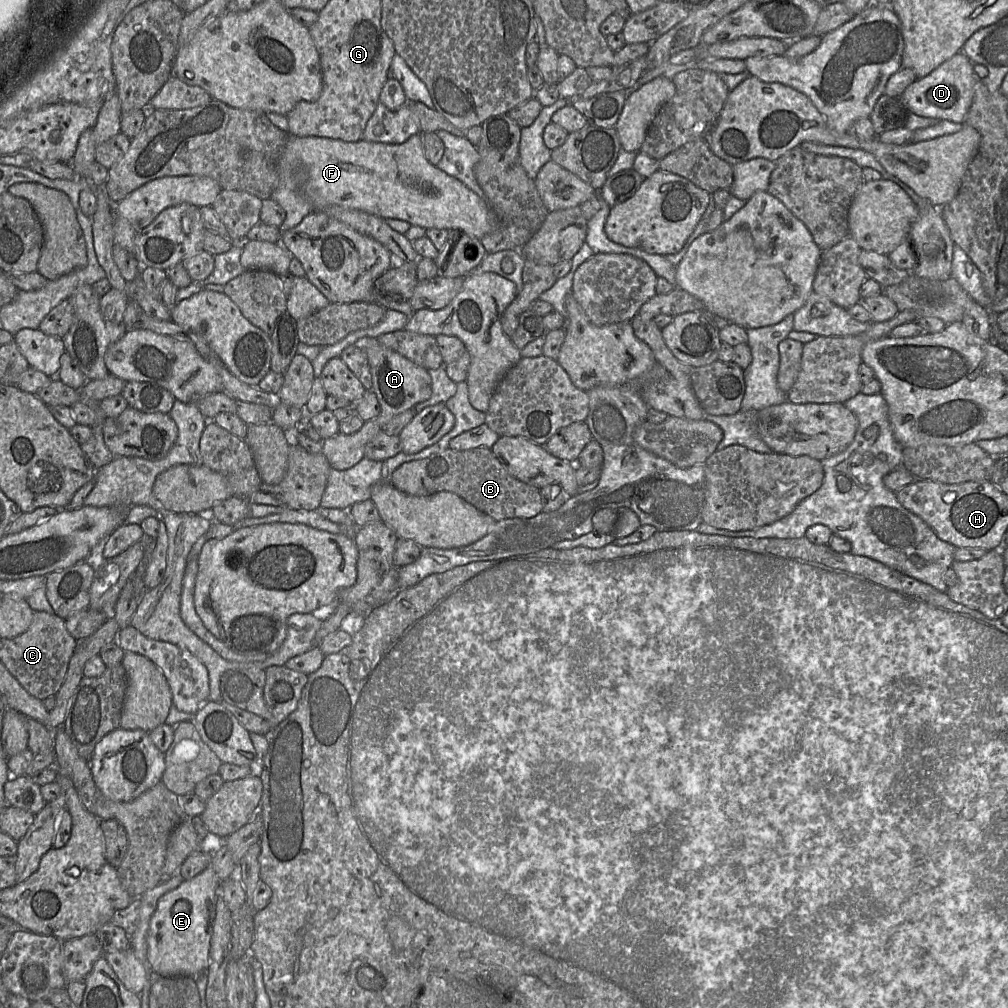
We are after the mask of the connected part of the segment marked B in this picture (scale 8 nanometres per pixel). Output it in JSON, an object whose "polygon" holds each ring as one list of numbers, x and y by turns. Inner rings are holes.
{"polygon":[[487,447,464,451,448,448,424,459,405,462,392,473,390,483,399,491,411,496,453,492,495,521,532,518,543,510,539,489,510,475]]}

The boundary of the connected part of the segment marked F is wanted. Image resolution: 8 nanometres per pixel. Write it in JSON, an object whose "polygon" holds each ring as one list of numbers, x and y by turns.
{"polygon":[[417,133,411,136,408,140,401,144,386,144,381,142,370,142,365,140,359,140,357,142,345,142,339,139,324,138,324,137,298,137,298,136,288,136,285,147,282,153,283,157,288,159,288,162,299,161,307,171,307,180,306,182,297,189,290,189,281,185,279,181,279,160,278,160,278,185,273,191,271,198,276,201,286,213,285,219,279,229,285,232,288,229,291,229,298,225,305,216,310,214,313,211,324,210,329,206,340,206,346,209,359,210,369,214,379,216,383,219,395,218,400,219,406,222,409,222,411,225,420,226,422,228,430,229,446,229,446,230,459,230,472,237,477,239,482,239,484,236,494,232,499,228,499,221,495,213,492,211,488,202,484,199,481,199,476,193,469,189,457,178,448,175,444,171,440,170,437,166,431,164,425,157,423,151,423,141,422,133]]}

